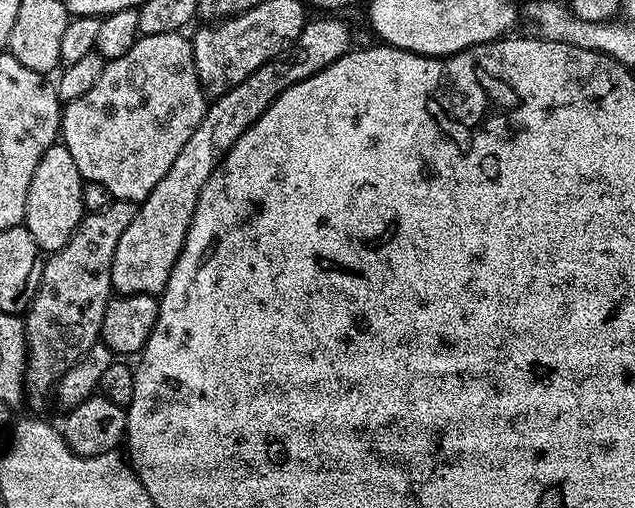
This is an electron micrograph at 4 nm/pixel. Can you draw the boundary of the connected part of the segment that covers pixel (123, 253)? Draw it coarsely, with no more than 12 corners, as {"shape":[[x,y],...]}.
{"shape":[[339,16],[208,105],[117,252],[116,295],[162,295],[201,188],[285,88],[352,49]]}

